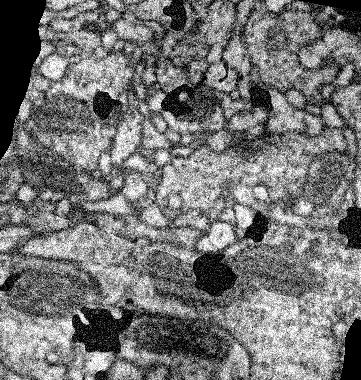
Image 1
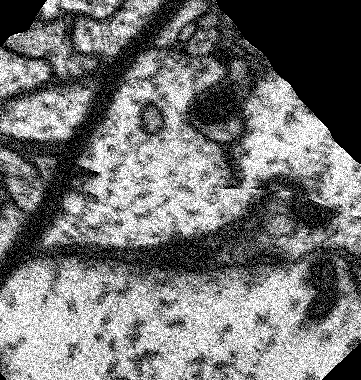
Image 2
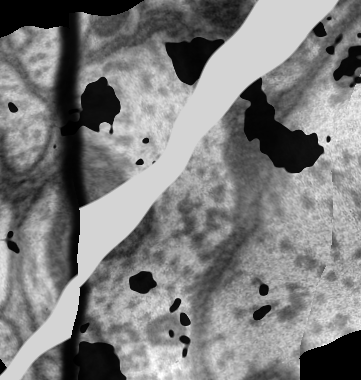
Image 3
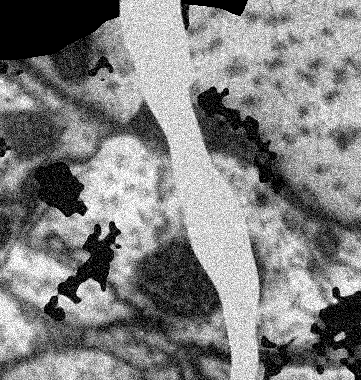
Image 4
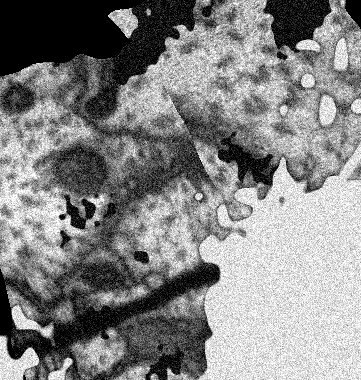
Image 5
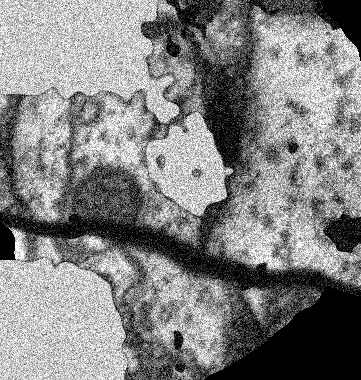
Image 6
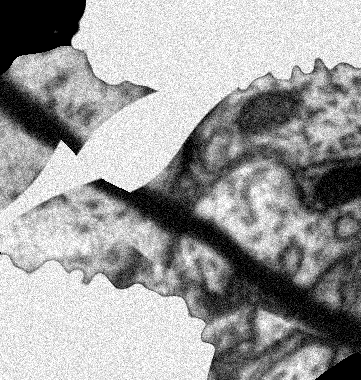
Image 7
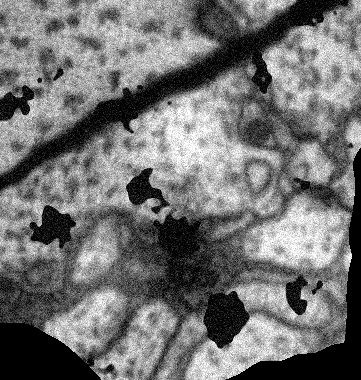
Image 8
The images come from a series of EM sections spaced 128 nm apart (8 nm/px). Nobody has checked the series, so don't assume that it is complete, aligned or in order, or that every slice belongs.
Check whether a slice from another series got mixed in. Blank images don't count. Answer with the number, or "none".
1

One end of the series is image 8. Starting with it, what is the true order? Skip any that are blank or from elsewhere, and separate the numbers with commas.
8, 5, 2, 7, 6, 4, 3

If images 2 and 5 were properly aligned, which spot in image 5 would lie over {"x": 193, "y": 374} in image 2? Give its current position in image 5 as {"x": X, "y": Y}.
{"x": 221, "y": 22}

